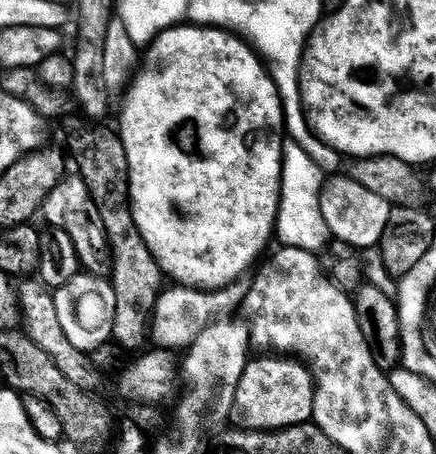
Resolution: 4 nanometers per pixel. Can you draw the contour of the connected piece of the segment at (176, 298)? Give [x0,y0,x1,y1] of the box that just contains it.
[149,272,254,350]

